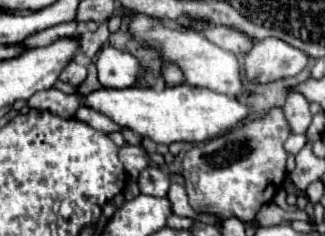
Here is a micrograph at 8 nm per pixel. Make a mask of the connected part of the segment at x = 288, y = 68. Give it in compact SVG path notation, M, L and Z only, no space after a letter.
M263 38L245 56L247 78L259 84L275 82L299 74L309 64L309 56L279 38Z

